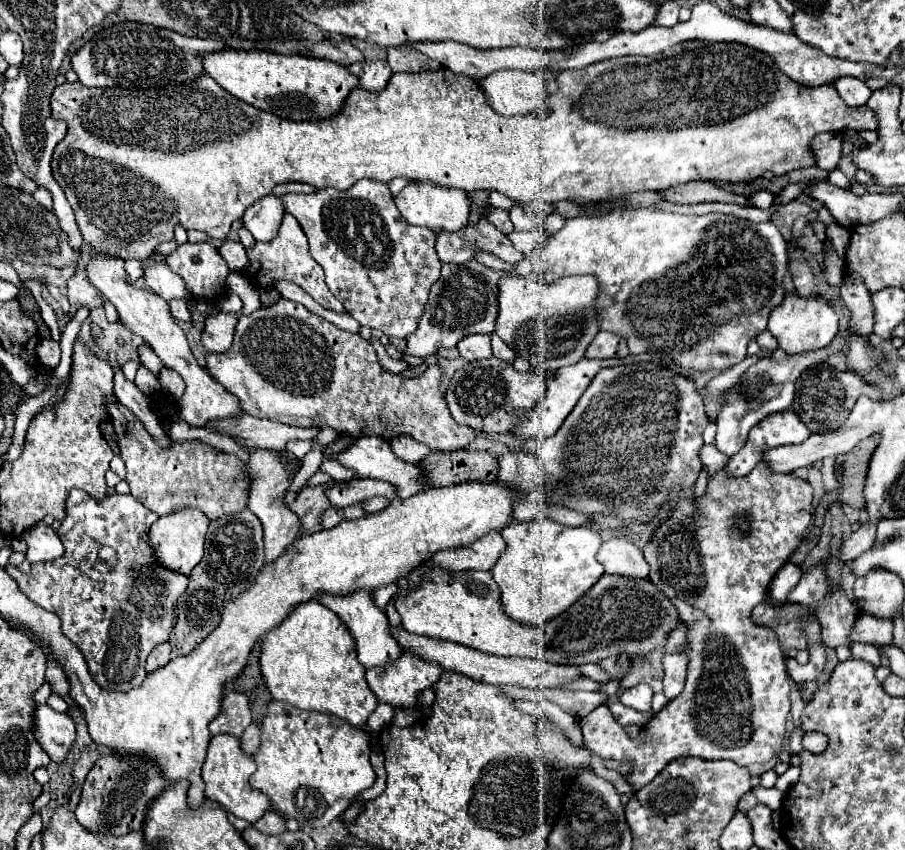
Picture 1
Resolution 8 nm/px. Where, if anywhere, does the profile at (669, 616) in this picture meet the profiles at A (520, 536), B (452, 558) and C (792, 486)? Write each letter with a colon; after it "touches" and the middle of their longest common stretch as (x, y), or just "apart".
A: touches (549, 620)
B: touches (458, 569)
C: touches (658, 588)

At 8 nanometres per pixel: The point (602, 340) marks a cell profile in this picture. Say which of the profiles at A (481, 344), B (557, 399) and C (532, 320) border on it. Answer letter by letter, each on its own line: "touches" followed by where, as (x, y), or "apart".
A: apart
B: touches (592, 358)
C: touches (590, 343)

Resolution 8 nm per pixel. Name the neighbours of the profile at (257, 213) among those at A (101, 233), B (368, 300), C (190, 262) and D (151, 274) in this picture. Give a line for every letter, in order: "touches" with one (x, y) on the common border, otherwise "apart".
A: touches (254, 202)
B: touches (283, 203)
C: apart
D: apart

